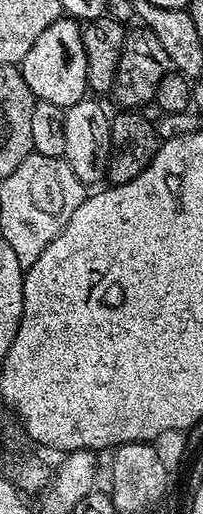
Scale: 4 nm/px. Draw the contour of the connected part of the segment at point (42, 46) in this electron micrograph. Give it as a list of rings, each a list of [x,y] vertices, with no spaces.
[[[64,16],[49,24],[49,28],[45,28],[41,36],[37,36],[33,48],[29,48],[29,52],[23,57],[21,69],[25,84],[29,84],[40,102],[66,108],[88,97],[89,75],[80,23],[70,16]]]

